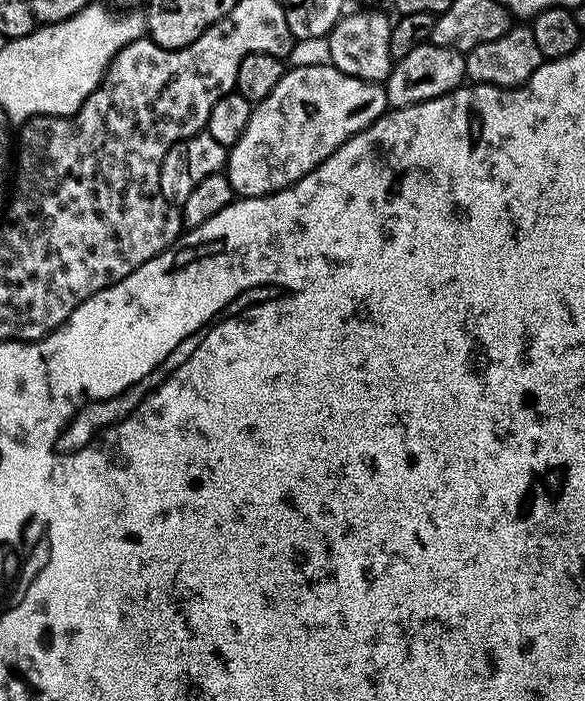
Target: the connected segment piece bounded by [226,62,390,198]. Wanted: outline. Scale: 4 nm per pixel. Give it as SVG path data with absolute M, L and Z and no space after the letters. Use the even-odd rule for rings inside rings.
M331 62L323 63L289 67L278 86L274 86L268 97L253 107L242 138L238 138L228 153L226 175L237 197L269 196L271 192L298 183L350 137L370 127L379 116L389 111L388 90L383 83L354 78L350 74L342 74L342 70L335 68Z

